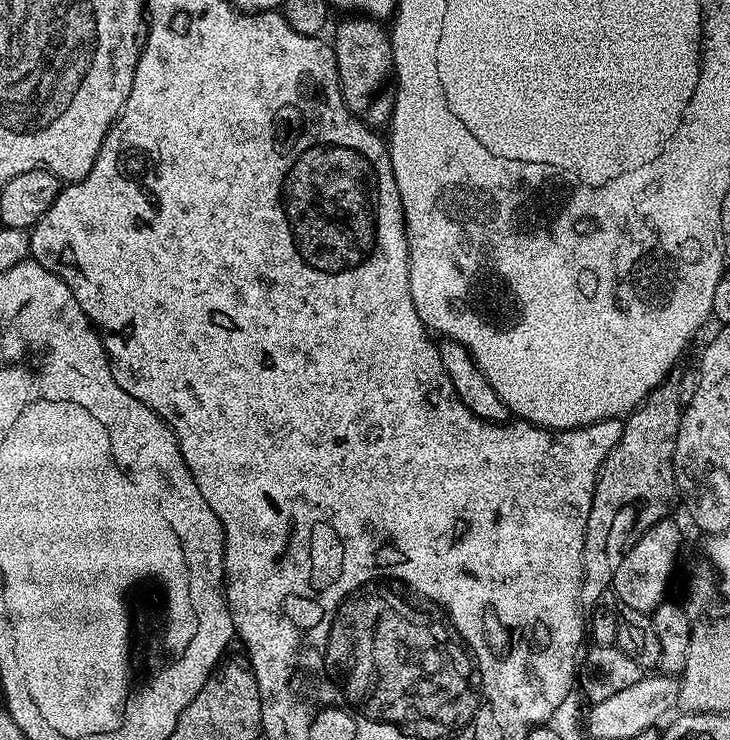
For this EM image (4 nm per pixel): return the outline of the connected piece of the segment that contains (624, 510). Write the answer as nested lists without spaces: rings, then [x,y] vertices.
[[[669,378],[659,384],[633,412],[623,421],[624,429],[610,454],[600,467],[600,477],[596,480],[594,502],[590,506],[590,518],[586,522],[584,549],[582,550],[582,578],[580,579],[580,602],[591,610],[601,603],[604,591],[609,591],[618,566],[622,566],[624,553],[631,550],[634,542],[650,530],[660,520],[669,519],[672,503],[677,503],[678,489],[674,474],[674,450],[678,442],[678,426],[682,405],[679,400],[679,382]]]

